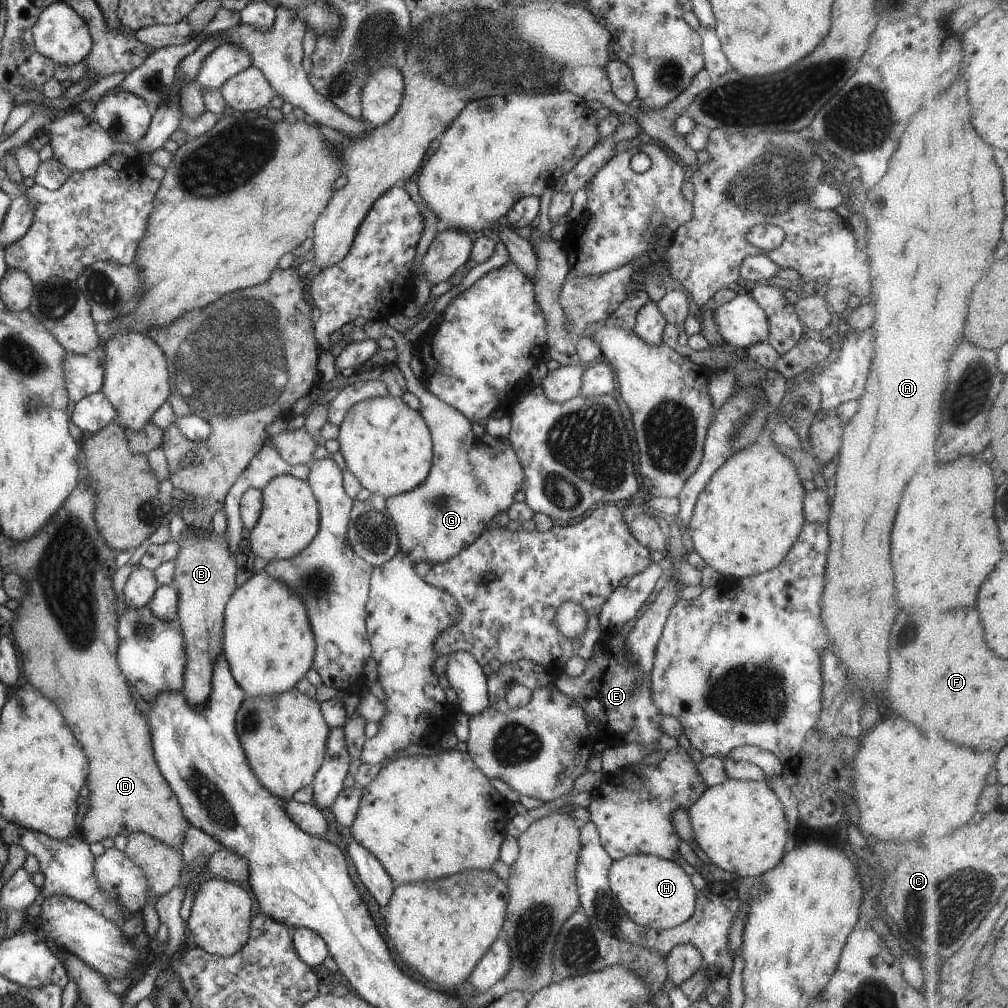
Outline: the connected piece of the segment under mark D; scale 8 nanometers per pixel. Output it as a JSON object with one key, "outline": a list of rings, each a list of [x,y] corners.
{"outline":[[[82,473],[71,494],[43,524],[43,528],[31,540],[21,542],[13,550],[13,554],[3,560],[3,572],[19,576],[27,586],[27,594],[20,599],[19,607],[14,610],[15,620],[10,627],[21,653],[21,666],[27,683],[59,710],[61,718],[81,745],[89,762],[89,774],[85,781],[89,794],[88,807],[79,825],[78,834],[87,844],[91,844],[100,842],[105,837],[112,839],[117,834],[124,836],[143,831],[161,844],[180,850],[185,830],[190,824],[183,816],[177,797],[157,768],[149,738],[149,726],[135,708],[125,676],[119,671],[115,660],[118,616],[115,613],[116,598],[110,588],[111,578],[117,569],[115,556],[115,550],[111,552],[111,548],[105,546],[95,528],[93,492],[87,486]]]}

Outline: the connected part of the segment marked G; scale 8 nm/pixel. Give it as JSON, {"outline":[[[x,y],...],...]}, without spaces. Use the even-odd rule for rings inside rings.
{"outline":[[[388,325],[384,336],[395,342],[393,363],[406,381],[406,391],[419,400],[418,412],[429,428],[433,450],[431,469],[423,484],[405,494],[388,497],[385,510],[394,523],[399,550],[416,564],[425,560],[436,564],[472,544],[493,516],[507,511],[515,492],[522,491],[522,469],[515,452],[503,439],[486,433],[475,436],[465,416],[421,386],[409,368],[413,343]]]}

